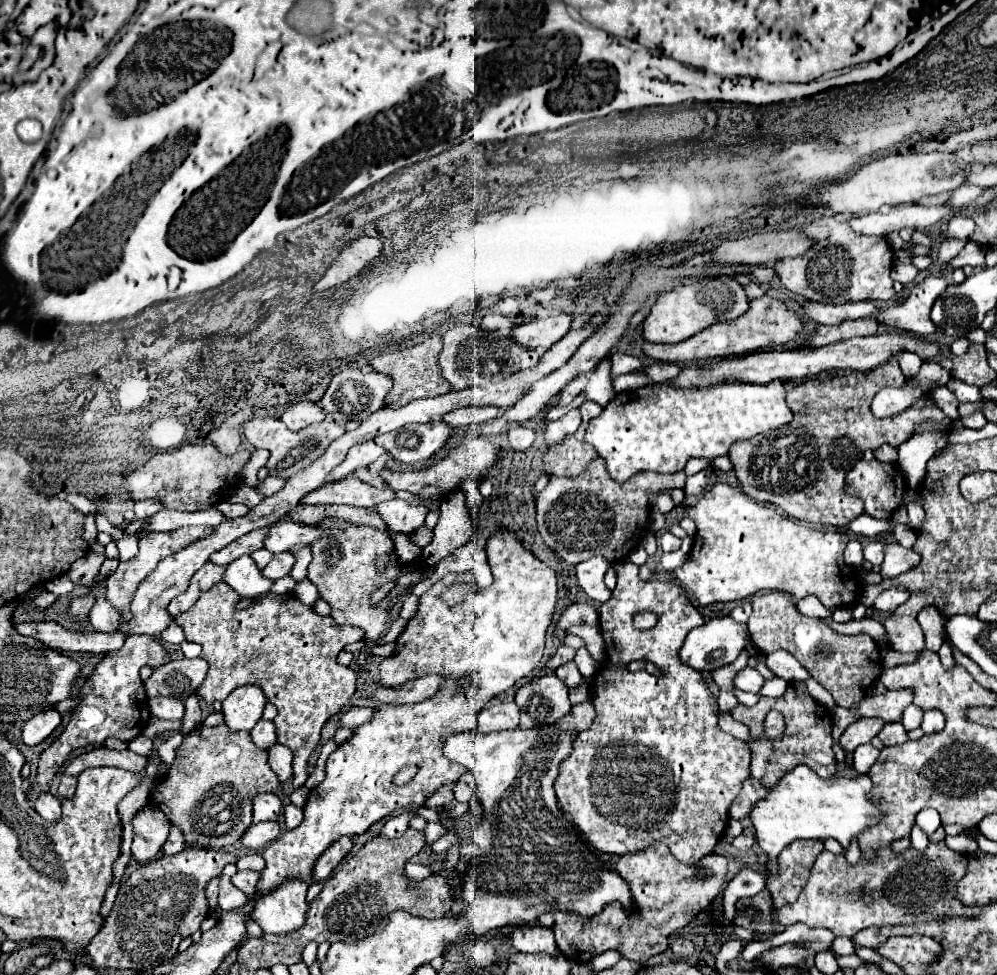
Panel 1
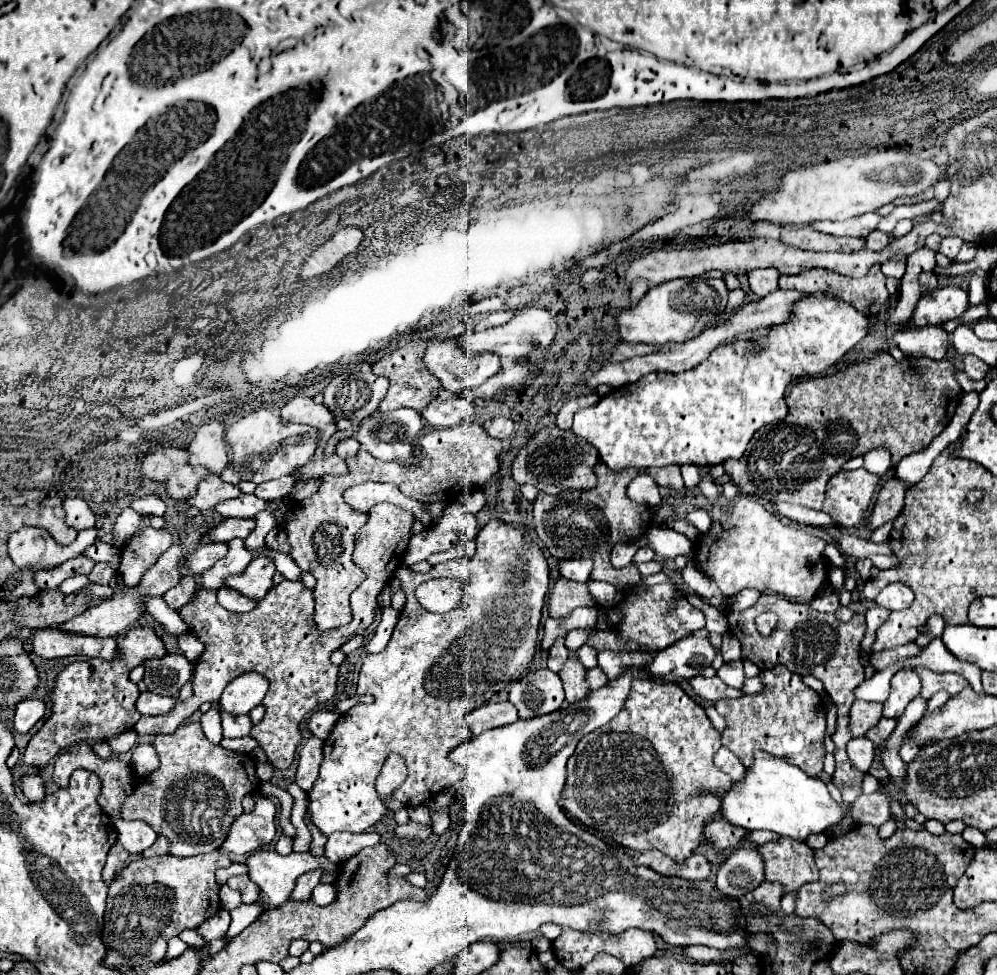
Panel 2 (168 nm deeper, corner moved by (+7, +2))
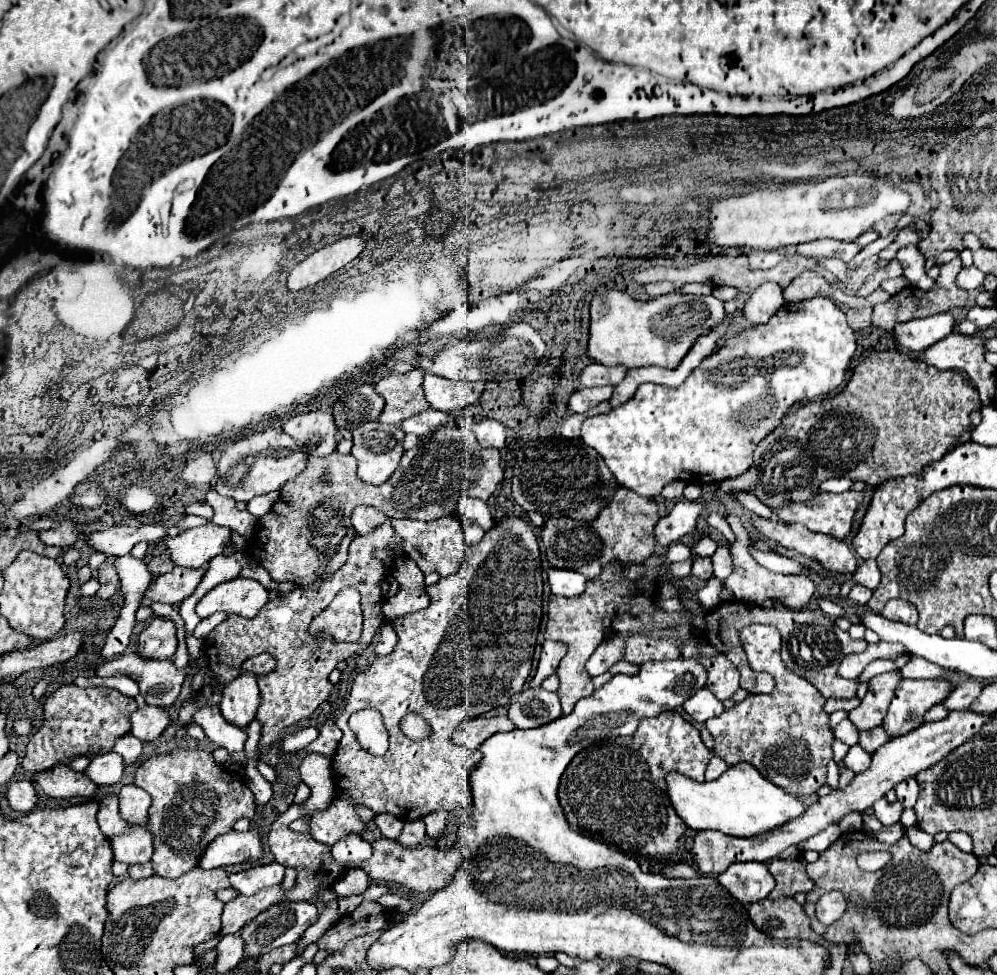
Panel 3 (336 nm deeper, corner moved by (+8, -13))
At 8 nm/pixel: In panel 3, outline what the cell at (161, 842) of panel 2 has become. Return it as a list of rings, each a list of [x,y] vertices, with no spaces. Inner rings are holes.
[[[152,863],[130,865],[130,867],[128,867],[128,875],[130,875],[132,879],[146,879],[146,877],[154,875],[154,871],[152,871]]]

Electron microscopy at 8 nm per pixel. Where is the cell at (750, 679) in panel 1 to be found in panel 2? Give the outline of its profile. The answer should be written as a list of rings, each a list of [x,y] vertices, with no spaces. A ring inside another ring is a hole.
[[[733,660],[723,664],[717,670],[717,676],[731,688],[741,688],[745,682],[745,672],[743,672],[743,662],[741,660]]]

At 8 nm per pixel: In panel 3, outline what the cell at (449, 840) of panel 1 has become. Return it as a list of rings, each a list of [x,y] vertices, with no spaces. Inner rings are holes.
[[[436,811],[436,813],[426,815],[426,817],[424,817],[426,835],[430,835],[430,837],[440,837],[440,835],[444,833],[444,827],[446,827],[446,817],[448,817],[446,811]]]

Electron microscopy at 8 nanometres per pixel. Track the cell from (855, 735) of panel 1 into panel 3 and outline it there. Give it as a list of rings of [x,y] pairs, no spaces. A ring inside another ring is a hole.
[[[890,671],[876,675],[872,683],[868,683],[866,697],[856,709],[850,711],[850,721],[858,727],[858,731],[870,731],[872,727],[882,725],[882,719],[888,711],[890,699],[900,679],[902,679],[900,671]]]

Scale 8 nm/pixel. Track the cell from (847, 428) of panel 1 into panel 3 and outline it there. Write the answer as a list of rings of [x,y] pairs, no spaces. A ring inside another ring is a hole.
[[[898,351],[872,353],[854,369],[854,375],[842,393],[806,403],[788,413],[780,427],[758,443],[754,451],[754,465],[736,479],[724,479],[720,489],[724,493],[752,491],[762,503],[774,507],[780,503],[802,503],[812,499],[818,493],[820,483],[830,477],[848,477],[876,487],[892,477],[916,475],[916,471],[924,465],[940,459],[956,443],[964,429],[972,427],[970,413],[980,407],[978,391],[964,373],[950,369],[940,371],[934,365],[920,363]]]

